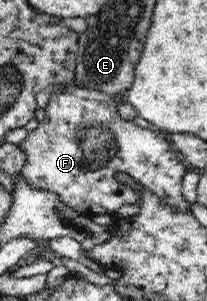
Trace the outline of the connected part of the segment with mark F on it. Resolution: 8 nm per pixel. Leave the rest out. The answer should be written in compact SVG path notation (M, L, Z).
M73 81L71 85L65 85L63 90L59 89L53 92L49 98L46 108L44 109L44 120L39 122L36 129L29 131L27 137L18 144L18 148L26 157L25 165L23 165L22 170L20 171L20 177L22 177L22 179L26 181L30 187L32 187L32 189L42 189L42 191L51 191L52 193L56 193L56 195L60 197L60 201L62 201L66 207L74 209L81 215L93 217L105 214L112 215L115 211L117 211L117 209L119 209L119 207L121 207L121 205L125 205L125 203L127 203L127 205L131 205L136 200L136 195L132 195L131 188L128 187L128 185L118 183L118 181L115 180L115 173L123 172L129 174L129 176L133 176L139 184L143 184L147 190L151 190L151 192L157 194L161 200L167 201L167 204L173 205L174 209L181 209L183 212L190 212L190 207L181 192L181 181L188 169L188 164L186 164L183 160L177 159L177 155L175 155L175 151L173 151L173 149L169 150L170 144L167 140L166 134L152 128L141 128L140 126L134 124L133 121L123 120L117 111L119 103L121 102L119 102L119 100L115 100L114 96L106 95L106 93L96 90L87 90L87 88L83 88L83 86L76 85L76 81Z

